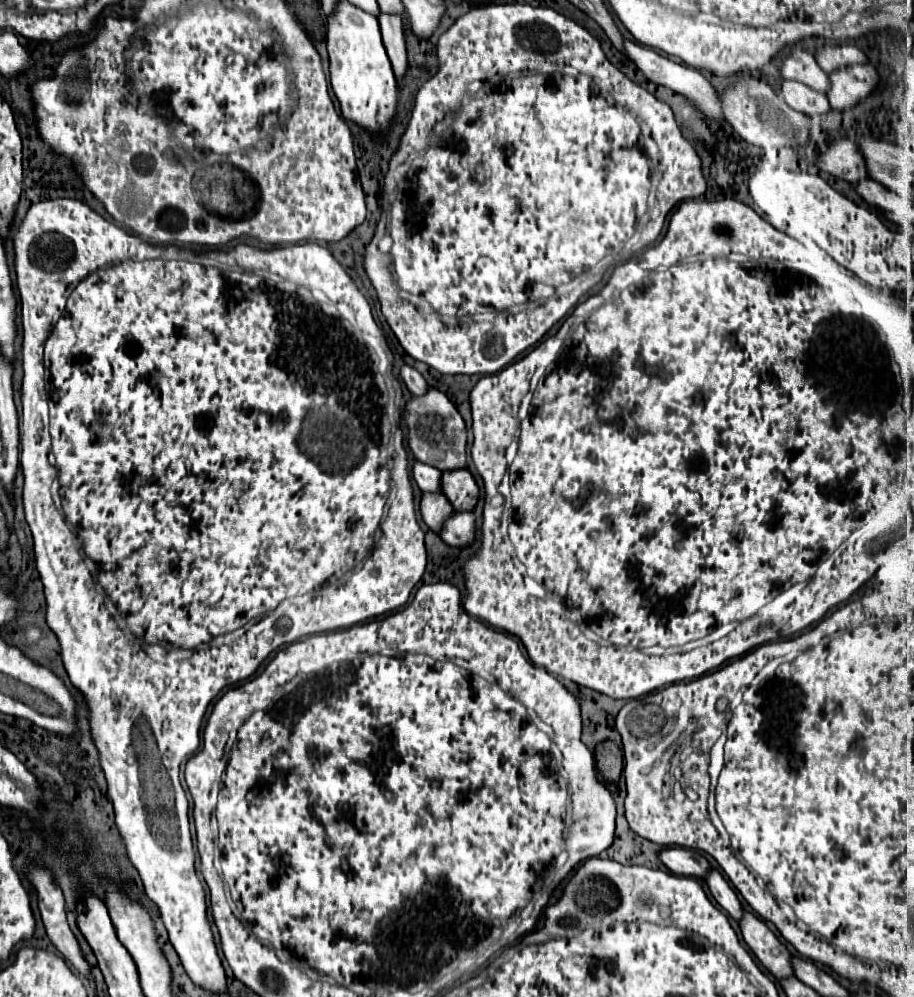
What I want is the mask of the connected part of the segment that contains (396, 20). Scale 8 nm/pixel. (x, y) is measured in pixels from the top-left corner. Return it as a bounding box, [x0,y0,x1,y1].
[378,12,408,80]

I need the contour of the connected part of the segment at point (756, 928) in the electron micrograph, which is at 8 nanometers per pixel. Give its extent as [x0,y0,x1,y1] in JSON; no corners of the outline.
[740,910,792,980]

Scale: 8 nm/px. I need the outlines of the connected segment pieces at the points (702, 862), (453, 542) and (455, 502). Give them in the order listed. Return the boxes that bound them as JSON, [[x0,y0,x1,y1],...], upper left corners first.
[[658,846,710,878],[440,510,474,546],[440,468,478,510]]

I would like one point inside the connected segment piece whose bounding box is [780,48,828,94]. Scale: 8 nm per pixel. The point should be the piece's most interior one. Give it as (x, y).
(798, 64)

